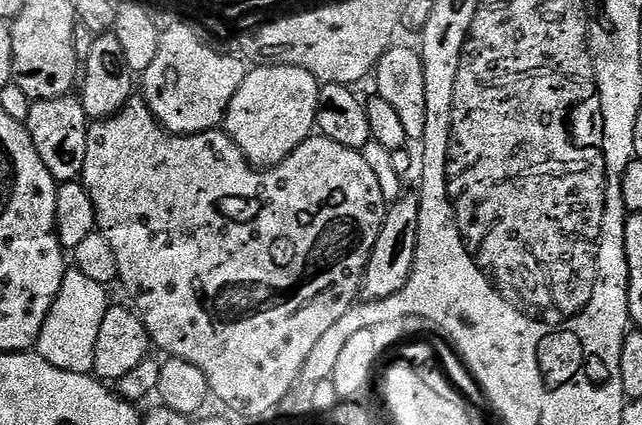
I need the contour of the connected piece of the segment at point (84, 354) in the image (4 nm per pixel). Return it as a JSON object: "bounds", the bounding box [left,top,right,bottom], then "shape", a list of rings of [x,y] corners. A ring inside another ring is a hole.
{"bounds":[35,266,110,374],"shape":[[[75,266],[69,267],[62,278],[62,290],[58,290],[58,298],[54,298],[54,306],[50,306],[50,314],[46,314],[46,322],[36,339],[35,351],[38,355],[50,362],[50,366],[58,366],[58,370],[70,370],[74,374],[91,373],[94,366],[94,346],[98,346],[98,330],[110,307],[108,292],[105,285],[92,281],[87,274],[82,274],[82,270]]]}

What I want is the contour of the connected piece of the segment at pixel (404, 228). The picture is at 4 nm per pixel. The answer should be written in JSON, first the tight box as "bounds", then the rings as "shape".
{"bounds":[362,194,419,302],"shape":[[[404,194],[400,199],[387,205],[382,230],[378,234],[378,242],[374,242],[370,262],[364,271],[362,296],[365,301],[379,302],[382,298],[390,298],[390,294],[398,294],[398,290],[402,290],[402,286],[406,286],[406,282],[410,278],[410,270],[414,266],[414,254],[418,246],[419,217],[419,195]]]}

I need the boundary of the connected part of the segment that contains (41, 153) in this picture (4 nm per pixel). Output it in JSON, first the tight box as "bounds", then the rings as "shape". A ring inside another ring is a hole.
{"bounds":[26,94,90,181],"shape":[[[69,94],[62,98],[50,98],[49,100],[34,100],[29,106],[29,118],[26,123],[30,138],[34,142],[34,150],[38,150],[38,158],[50,170],[50,174],[58,181],[79,181],[84,175],[84,163],[86,162],[86,142],[90,121],[86,110],[80,104],[75,95]]]}

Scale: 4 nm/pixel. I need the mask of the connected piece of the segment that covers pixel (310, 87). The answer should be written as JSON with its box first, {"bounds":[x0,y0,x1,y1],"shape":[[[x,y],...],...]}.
{"bounds":[223,64,321,169],"shape":[[[264,64],[245,75],[242,86],[238,86],[238,94],[230,102],[228,112],[224,116],[223,131],[240,147],[244,157],[252,163],[253,168],[266,169],[278,166],[302,142],[313,135],[316,128],[316,111],[318,110],[318,94],[321,83],[301,68],[286,66],[285,64]]]}

